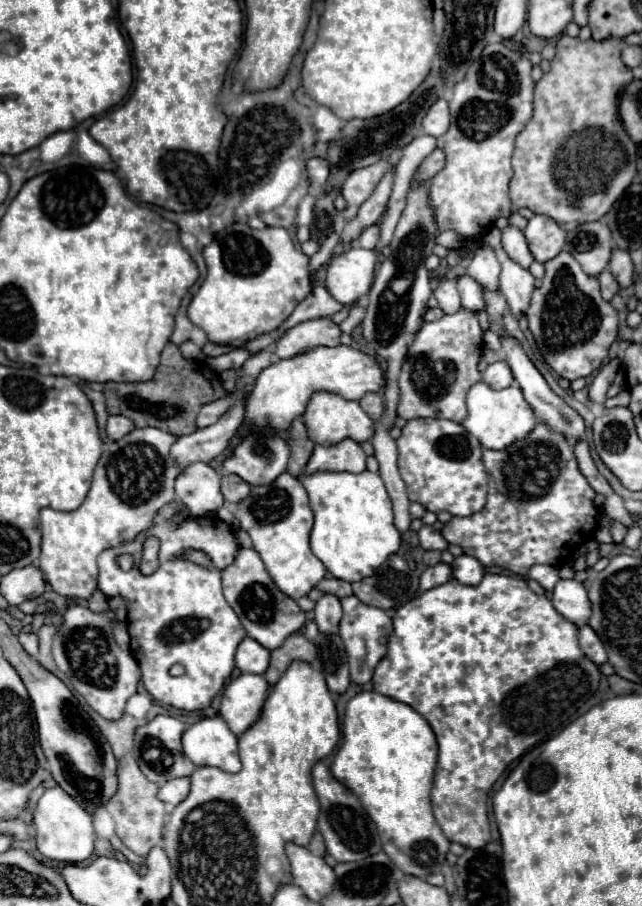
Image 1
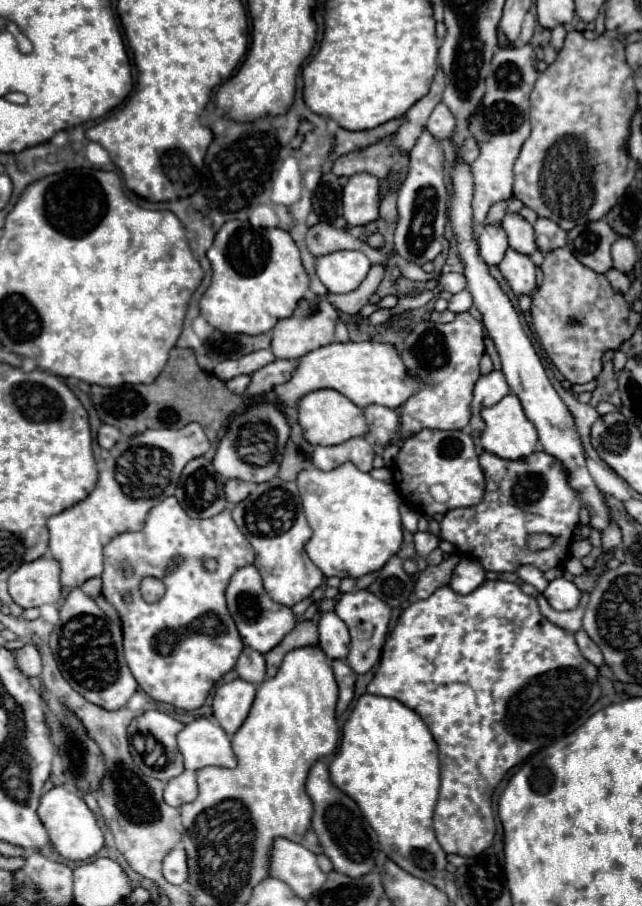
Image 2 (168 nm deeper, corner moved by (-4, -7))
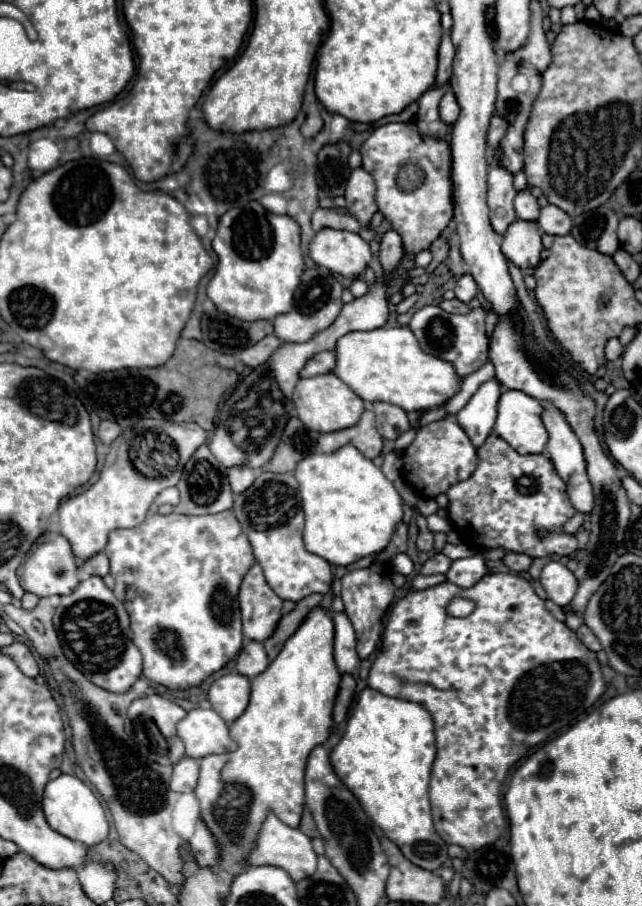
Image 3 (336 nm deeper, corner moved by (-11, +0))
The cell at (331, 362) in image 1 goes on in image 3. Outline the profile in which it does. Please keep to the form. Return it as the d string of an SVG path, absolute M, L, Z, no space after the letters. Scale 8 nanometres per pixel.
M408 326L378 328L370 332L352 332L338 340L338 364L334 374L344 380L366 402L390 402L406 412L432 410L460 392L462 378L450 362L420 350L416 336Z

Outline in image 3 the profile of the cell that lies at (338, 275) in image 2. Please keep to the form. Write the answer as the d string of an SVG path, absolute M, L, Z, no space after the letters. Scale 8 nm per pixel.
M318 230L308 244L310 258L342 276L360 276L372 258L370 246L356 232L348 230Z

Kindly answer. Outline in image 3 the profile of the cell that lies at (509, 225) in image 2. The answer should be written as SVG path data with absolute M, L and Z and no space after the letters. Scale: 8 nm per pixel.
M530 186L516 194L514 210L516 210L516 216L522 220L536 220L540 216L540 208L536 204L536 198L530 192Z

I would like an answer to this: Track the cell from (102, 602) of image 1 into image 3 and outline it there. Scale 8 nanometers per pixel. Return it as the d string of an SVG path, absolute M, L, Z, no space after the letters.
M104 552L94 554L92 558L88 558L88 560L82 564L82 568L84 568L86 574L94 574L94 576L106 576L108 570L110 570L110 568L108 568L108 558L106 558Z

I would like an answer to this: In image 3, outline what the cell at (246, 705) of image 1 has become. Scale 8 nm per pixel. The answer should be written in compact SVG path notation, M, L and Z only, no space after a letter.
M226 674L216 678L208 688L208 700L212 708L224 718L224 722L232 724L248 706L250 680L242 674Z

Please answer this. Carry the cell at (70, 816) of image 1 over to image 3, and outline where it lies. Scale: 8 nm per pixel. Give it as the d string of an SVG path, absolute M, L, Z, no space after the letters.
M60 774L58 778L50 780L44 788L42 798L42 810L52 830L60 832L66 838L72 838L76 842L82 842L86 846L94 846L102 842L108 836L108 820L104 814L104 808L96 794L76 776Z

